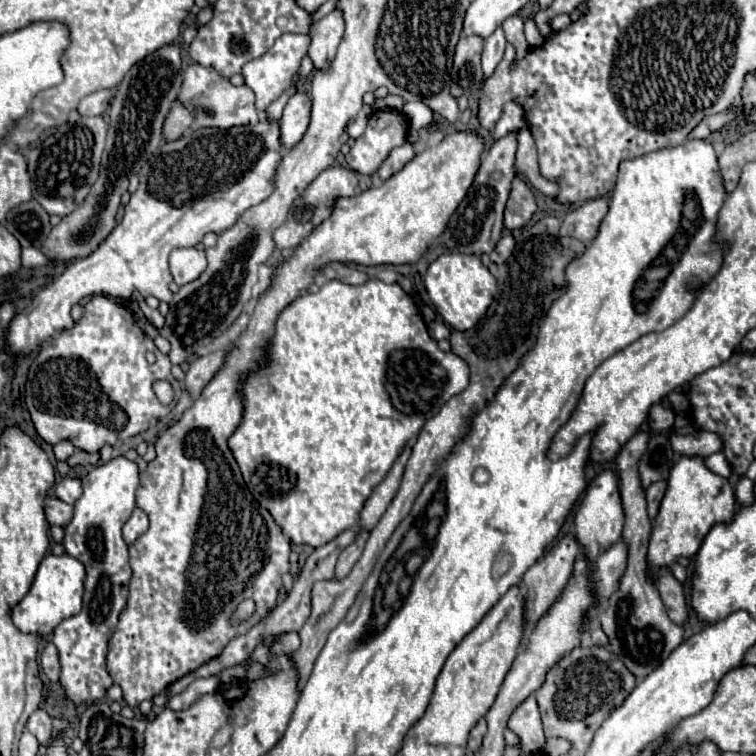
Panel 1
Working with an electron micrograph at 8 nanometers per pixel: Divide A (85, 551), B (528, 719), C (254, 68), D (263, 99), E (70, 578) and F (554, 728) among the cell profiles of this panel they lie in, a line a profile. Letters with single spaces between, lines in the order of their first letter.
A
B
C D
E
F

